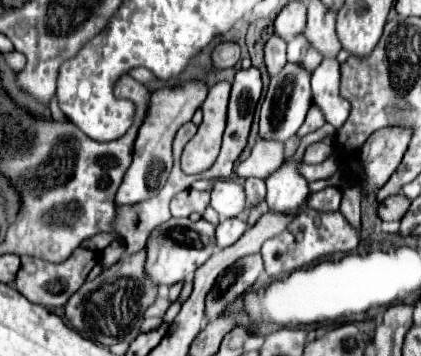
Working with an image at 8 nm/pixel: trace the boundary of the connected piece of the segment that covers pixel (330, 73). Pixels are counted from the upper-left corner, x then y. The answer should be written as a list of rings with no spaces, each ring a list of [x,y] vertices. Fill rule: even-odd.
[[[336,58],[322,60],[322,64],[312,72],[312,98],[314,106],[318,106],[330,124],[344,124],[350,112],[350,104],[340,98],[338,82],[340,82],[340,64]]]

